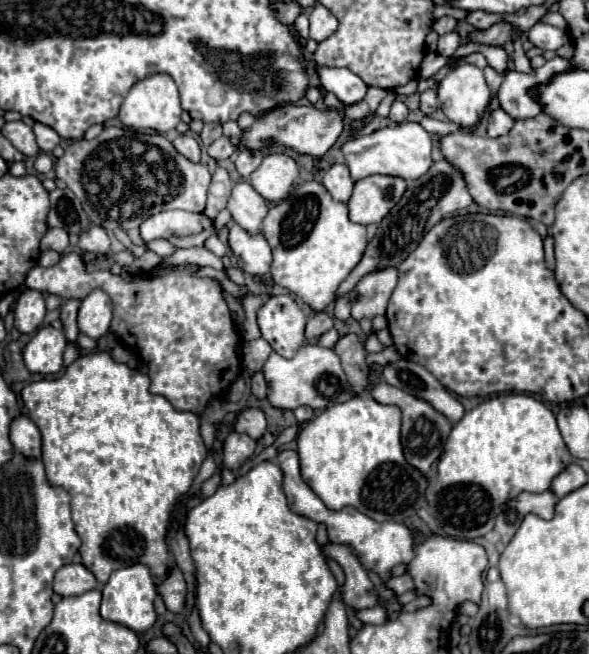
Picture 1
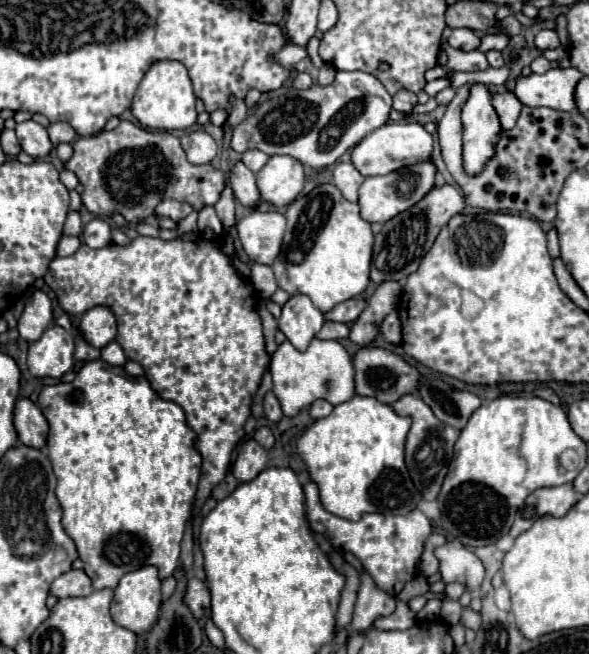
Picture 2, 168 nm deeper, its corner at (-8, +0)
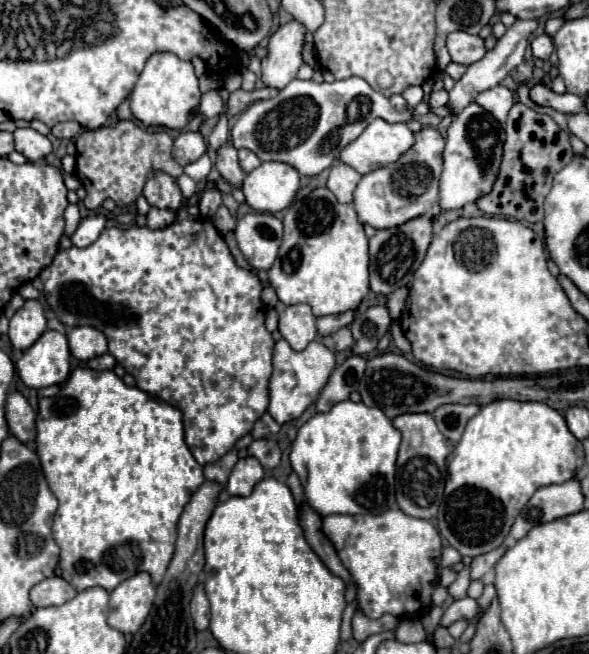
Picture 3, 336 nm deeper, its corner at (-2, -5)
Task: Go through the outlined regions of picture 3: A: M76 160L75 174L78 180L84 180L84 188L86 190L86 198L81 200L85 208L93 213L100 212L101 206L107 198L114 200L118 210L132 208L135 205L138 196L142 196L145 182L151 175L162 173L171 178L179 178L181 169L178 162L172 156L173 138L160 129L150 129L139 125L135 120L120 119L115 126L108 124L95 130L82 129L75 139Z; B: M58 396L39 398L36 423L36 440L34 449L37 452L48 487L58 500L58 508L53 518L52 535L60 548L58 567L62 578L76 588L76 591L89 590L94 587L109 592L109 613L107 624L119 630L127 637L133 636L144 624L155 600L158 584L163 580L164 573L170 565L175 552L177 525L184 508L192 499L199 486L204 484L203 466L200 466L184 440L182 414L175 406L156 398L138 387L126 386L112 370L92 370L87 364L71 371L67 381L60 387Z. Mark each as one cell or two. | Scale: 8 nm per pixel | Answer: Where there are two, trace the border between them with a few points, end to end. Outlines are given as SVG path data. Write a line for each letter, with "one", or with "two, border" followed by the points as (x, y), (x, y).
A: one
B: two, border (156, 587), (146, 572), (139, 571), (125, 578), (109, 593)

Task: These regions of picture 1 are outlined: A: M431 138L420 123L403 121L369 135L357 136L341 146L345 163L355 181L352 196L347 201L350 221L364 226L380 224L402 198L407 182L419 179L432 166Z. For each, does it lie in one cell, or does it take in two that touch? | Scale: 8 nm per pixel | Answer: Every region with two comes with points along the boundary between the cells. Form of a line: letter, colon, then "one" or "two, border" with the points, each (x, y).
A: two, border (355, 182), (359, 178), (370, 174), (400, 176), (406, 182)

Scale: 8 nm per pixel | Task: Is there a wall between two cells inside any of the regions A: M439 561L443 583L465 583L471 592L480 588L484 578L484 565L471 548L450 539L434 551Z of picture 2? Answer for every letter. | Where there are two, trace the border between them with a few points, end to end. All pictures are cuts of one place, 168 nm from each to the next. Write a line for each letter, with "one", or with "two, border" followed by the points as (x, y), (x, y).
A: one

